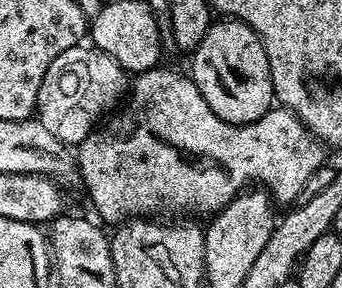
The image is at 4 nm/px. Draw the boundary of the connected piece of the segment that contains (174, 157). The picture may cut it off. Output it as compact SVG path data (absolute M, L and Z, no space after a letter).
M161 70L140 72L132 80L131 98L124 104L125 112L114 114L76 148L81 177L99 218L121 221L138 216L135 214L139 211L153 211L165 202L178 203L181 207L220 209L246 190L248 179L258 179L261 182L258 184L264 185L278 204L292 204L303 185L307 185L311 173L326 166L326 144L301 122L295 112L271 109L253 123L228 123L213 112L211 105L207 105L192 78L185 76L184 79L173 71Z

